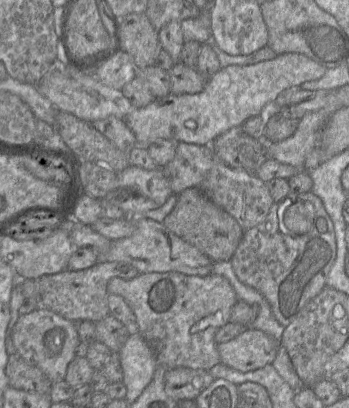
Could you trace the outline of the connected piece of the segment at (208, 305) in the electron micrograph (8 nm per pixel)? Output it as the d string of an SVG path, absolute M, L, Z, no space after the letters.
M141 273L130 280L110 279L107 291L123 297L129 305L138 323L138 333L152 348L157 365L167 369L210 370L221 363L215 335L230 322L231 310L238 301L234 288L226 278L216 274Z

